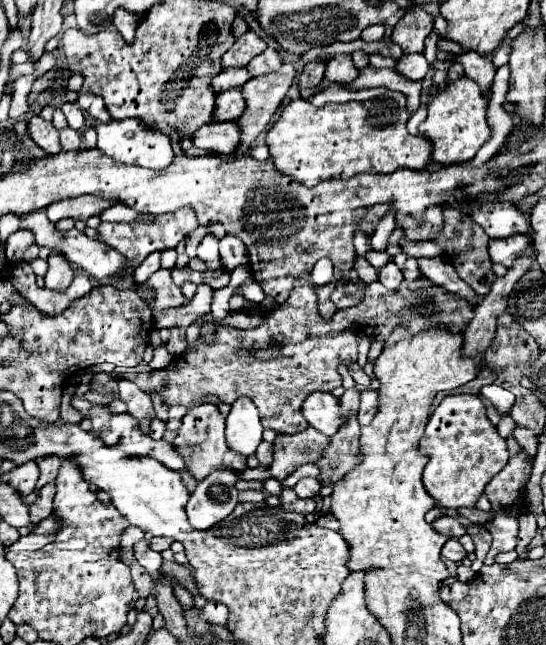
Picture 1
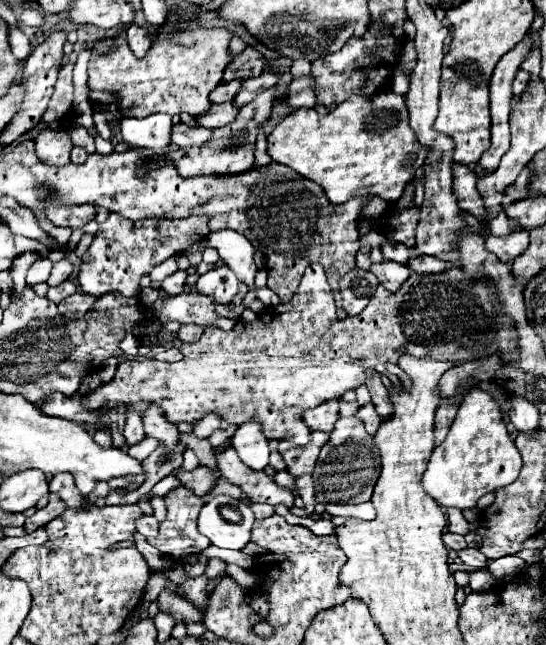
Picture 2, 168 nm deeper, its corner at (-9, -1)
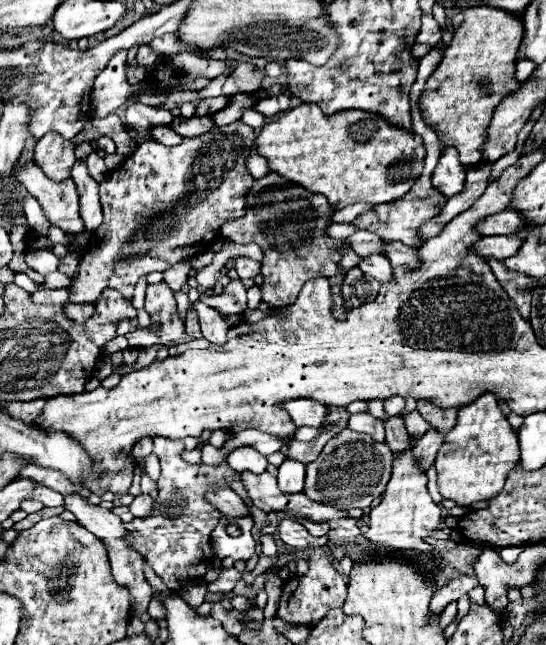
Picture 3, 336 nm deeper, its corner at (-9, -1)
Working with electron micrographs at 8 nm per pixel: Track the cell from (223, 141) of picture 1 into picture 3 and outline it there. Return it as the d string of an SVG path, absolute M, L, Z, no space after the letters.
M155 127L155 131L151 131L151 137L163 145L177 145L183 141L183 137L177 135L171 127Z

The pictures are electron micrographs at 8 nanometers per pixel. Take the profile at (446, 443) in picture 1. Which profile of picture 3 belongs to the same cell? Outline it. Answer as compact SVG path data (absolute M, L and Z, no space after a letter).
M485 393L473 403L459 407L457 425L445 435L441 449L437 451L437 485L445 499L457 505L471 505L475 501L491 499L501 491L507 473L519 463L519 439L499 409L497 397Z

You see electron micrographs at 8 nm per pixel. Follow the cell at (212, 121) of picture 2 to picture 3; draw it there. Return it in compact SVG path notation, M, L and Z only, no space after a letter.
M175 117L171 123L171 129L183 137L197 137L213 129L211 117Z

